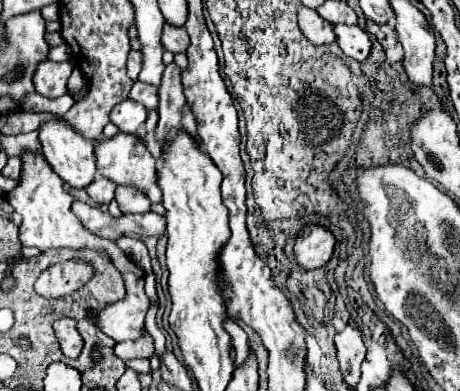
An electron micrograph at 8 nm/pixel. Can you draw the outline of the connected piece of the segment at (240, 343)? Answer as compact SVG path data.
M226 320L226 330L230 332L232 336L232 344L234 344L234 354L236 354L236 366L242 366L248 356L250 356L250 350L248 350L248 336L246 332L234 322L234 320Z

